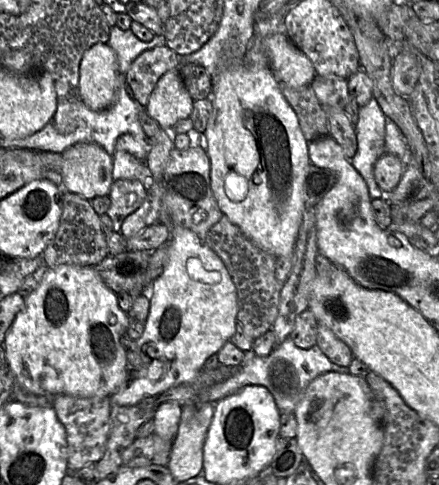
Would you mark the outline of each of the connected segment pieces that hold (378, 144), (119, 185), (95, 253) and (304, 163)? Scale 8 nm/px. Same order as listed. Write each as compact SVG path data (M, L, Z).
M372 97L368 103L360 107L358 122L355 125L357 151L350 160L353 167L364 179L372 199L383 198L374 177L376 161L385 153L386 116L378 102Z
M139 180L113 181L108 195L110 207L106 214L110 217L115 232L120 233L123 221L142 205L146 194L147 189Z
M63 192L62 212L55 237L46 246L42 262L48 268L62 264L81 267L95 266L107 256L108 248L99 215L95 213L90 201L71 192Z
M238 64L231 66L213 79L213 88L210 95L212 112L205 133L202 136L204 147L210 160L211 186L213 194L223 214L257 246L273 254L275 257L291 256L298 238L303 214L306 210L304 183L311 164L308 154L309 142L304 137L297 115L287 102L280 90L280 82L268 66L251 66Z

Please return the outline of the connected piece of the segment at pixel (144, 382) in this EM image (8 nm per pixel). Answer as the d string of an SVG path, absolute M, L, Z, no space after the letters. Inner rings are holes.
M174 226L168 247L168 261L150 287L150 310L142 336L136 340L140 349L141 365L129 367L129 376L119 390L110 396L111 406L133 406L147 397L189 382L203 369L205 361L230 341L236 332L237 289L222 259L193 231Z

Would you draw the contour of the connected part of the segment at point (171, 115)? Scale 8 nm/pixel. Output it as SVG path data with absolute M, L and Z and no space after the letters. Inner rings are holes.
M173 69L158 81L144 109L162 129L171 131L179 121L190 118L193 105L179 70Z

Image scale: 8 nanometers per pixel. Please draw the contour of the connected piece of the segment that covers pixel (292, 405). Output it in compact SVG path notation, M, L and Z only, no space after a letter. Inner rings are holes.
M290 338L277 345L268 356L255 356L253 351L245 353L246 361L237 368L230 378L212 386L205 393L200 393L194 403L211 402L216 404L247 385L261 385L273 395L280 414L294 414L306 388L316 377L326 372L349 374L348 367L331 362L317 344L309 349L301 349Z

